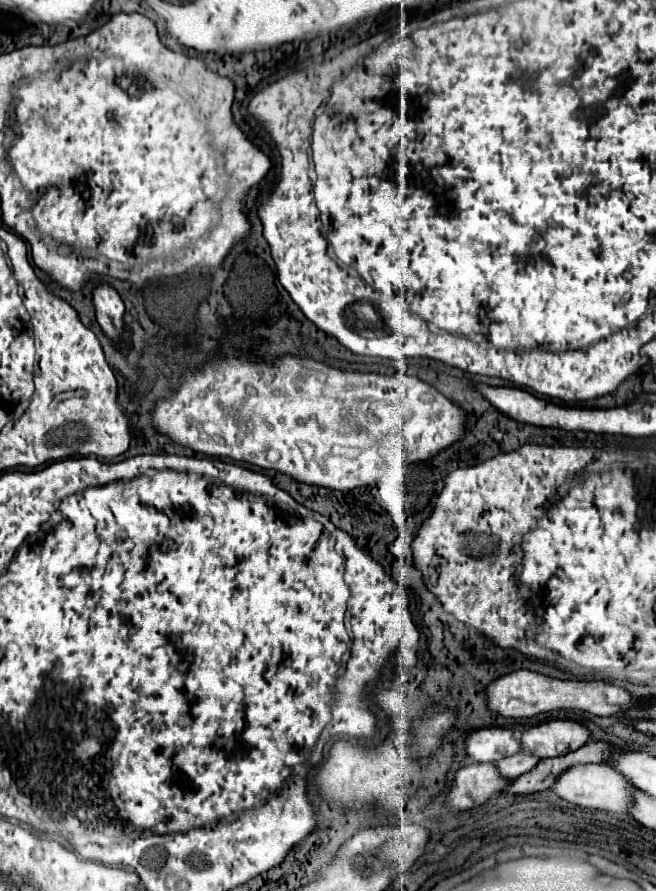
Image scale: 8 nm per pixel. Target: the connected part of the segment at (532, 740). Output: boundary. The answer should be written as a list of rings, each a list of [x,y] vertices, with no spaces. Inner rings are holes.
[[[556,719],[530,727],[522,733],[522,749],[538,759],[562,757],[580,749],[590,739],[590,733],[574,721]]]

